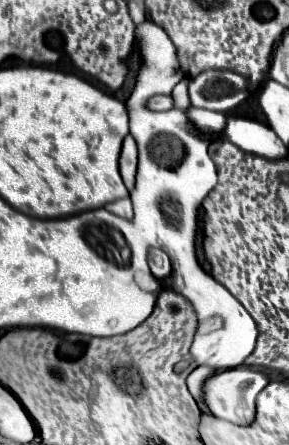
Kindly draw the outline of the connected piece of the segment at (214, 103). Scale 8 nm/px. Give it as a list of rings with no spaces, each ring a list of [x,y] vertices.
[[[203,71],[203,75],[189,79],[189,97],[191,97],[191,107],[227,113],[229,109],[237,107],[241,101],[247,99],[247,81],[231,71]]]

